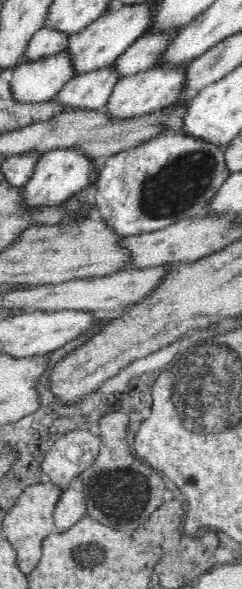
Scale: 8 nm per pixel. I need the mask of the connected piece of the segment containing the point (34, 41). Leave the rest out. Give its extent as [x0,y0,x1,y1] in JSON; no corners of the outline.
[22,26,70,62]

